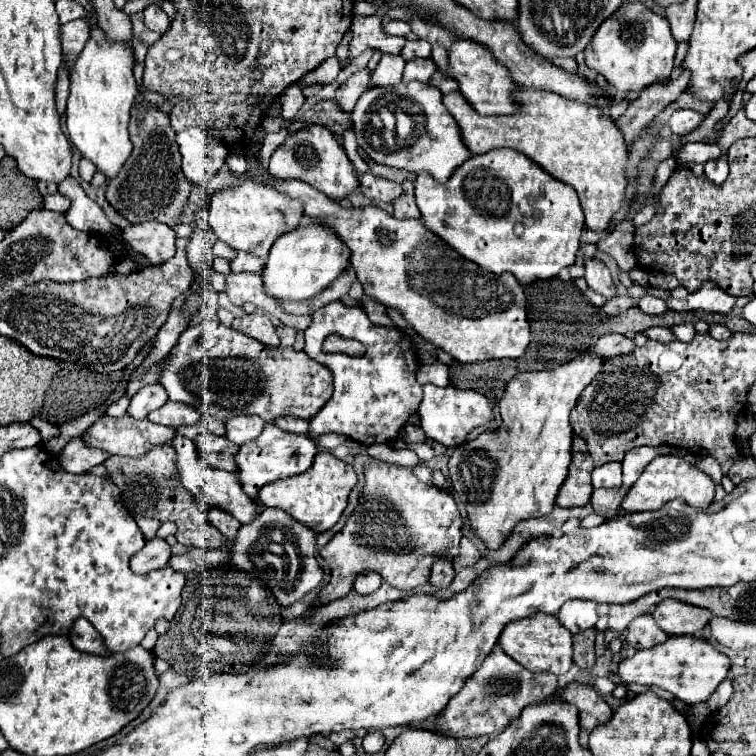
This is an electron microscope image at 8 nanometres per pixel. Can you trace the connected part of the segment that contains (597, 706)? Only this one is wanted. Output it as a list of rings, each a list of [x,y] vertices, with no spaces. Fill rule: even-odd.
[[[571,682],[563,694],[561,700],[567,704],[575,704],[579,708],[579,726],[581,726],[581,734],[579,734],[579,744],[583,748],[587,748],[587,738],[591,734],[591,730],[603,722],[609,722],[613,712],[609,708],[609,704],[587,684],[577,684]]]

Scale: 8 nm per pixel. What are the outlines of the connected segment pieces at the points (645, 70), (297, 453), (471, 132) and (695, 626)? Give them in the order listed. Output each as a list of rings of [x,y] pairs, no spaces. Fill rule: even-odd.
[[[641,2],[621,4],[595,32],[585,48],[585,64],[597,70],[619,92],[639,92],[649,84],[667,80],[673,72],[677,42],[671,36],[667,18],[651,12]]]
[[[267,424],[267,428],[261,432],[261,436],[257,440],[251,440],[249,444],[243,444],[239,448],[237,456],[235,456],[237,476],[239,476],[239,482],[243,486],[243,492],[251,500],[255,500],[259,490],[265,484],[309,470],[309,466],[313,464],[313,458],[315,458],[317,452],[319,452],[319,448],[309,436],[289,434],[289,432],[281,430],[281,428],[277,428],[275,424]]]
[[[523,86],[515,98],[519,100],[521,110],[511,116],[479,116],[461,92],[445,94],[443,104],[455,116],[463,142],[471,154],[485,154],[495,148],[513,148],[529,156],[553,178],[573,186],[579,194],[587,228],[605,232],[613,214],[623,206],[627,190],[625,168],[629,162],[629,146],[625,144],[619,126],[605,116],[601,108],[565,100],[553,92]]]
[[[667,598],[661,604],[657,604],[653,616],[665,632],[669,632],[671,636],[683,636],[699,634],[709,624],[713,614],[707,608]]]

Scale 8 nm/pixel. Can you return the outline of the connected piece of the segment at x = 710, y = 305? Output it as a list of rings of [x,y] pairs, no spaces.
[[[703,284],[697,292],[689,294],[685,300],[667,300],[669,310],[677,312],[687,312],[687,310],[705,310],[705,312],[719,312],[719,314],[729,314],[735,306],[735,298],[717,288],[717,284]]]

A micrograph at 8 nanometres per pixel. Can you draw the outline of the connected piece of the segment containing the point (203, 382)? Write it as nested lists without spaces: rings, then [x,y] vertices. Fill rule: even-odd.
[[[203,320],[191,324],[181,336],[179,342],[169,352],[169,364],[163,370],[159,382],[165,386],[169,400],[185,402],[199,408],[203,414],[215,416],[219,420],[227,420],[241,414],[257,414],[265,422],[271,422],[279,416],[301,416],[311,420],[331,398],[333,394],[333,372],[305,356],[305,352],[295,352],[291,346],[265,346],[233,328],[223,326],[221,322]]]

